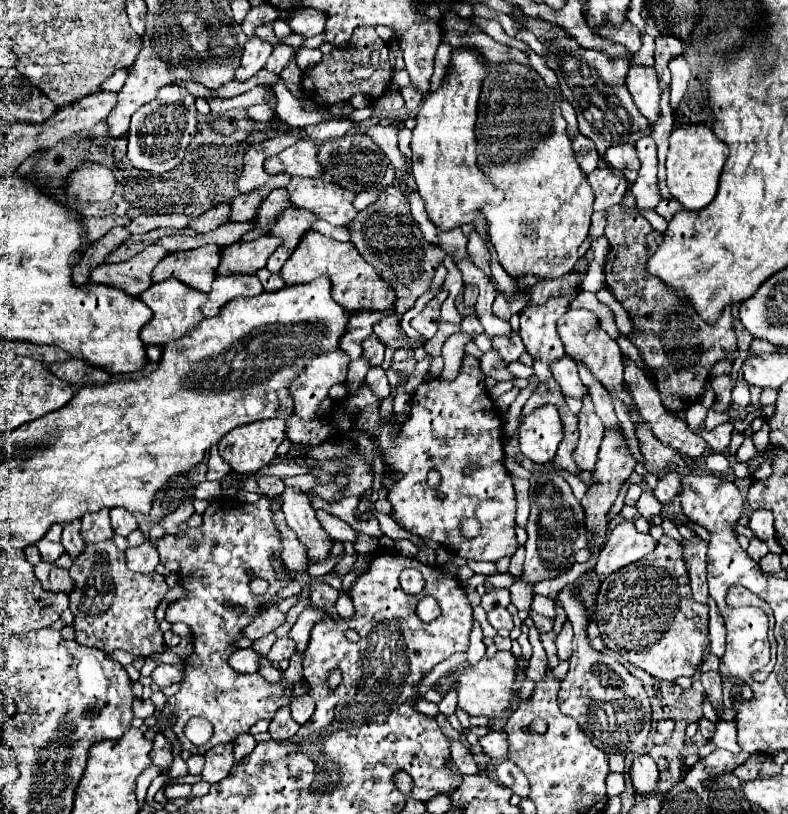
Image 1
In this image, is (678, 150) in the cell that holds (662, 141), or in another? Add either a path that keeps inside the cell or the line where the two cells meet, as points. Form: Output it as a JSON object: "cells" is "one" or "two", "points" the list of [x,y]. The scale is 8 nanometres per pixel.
{"cells":"two","points":[[672,197],[671,193],[669,192],[669,187],[667,186],[666,161],[667,152],[669,152],[669,138],[673,133],[674,129]]}

